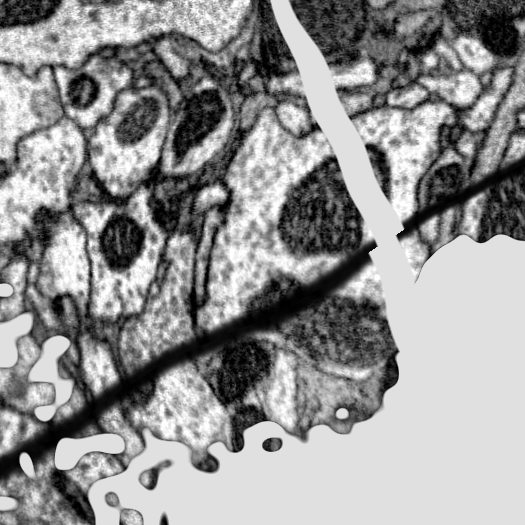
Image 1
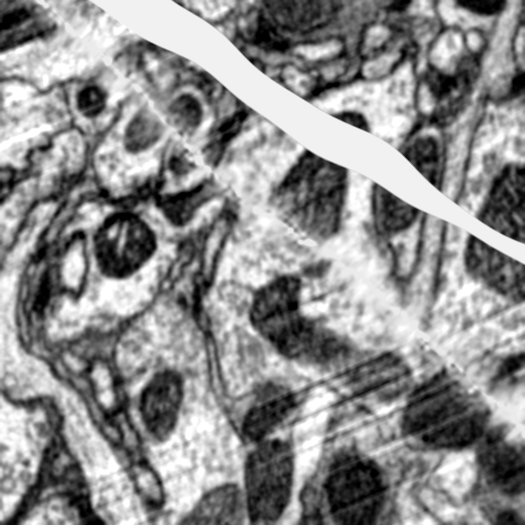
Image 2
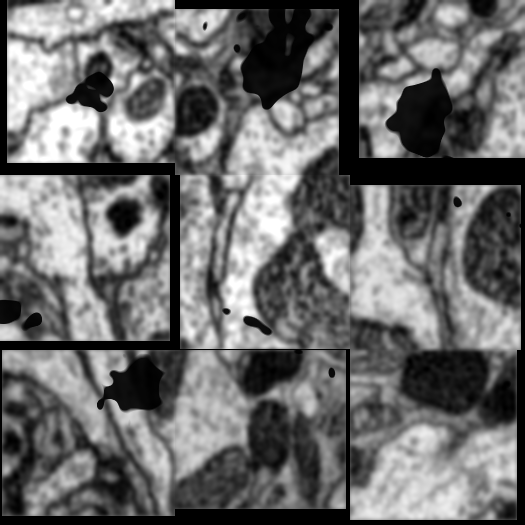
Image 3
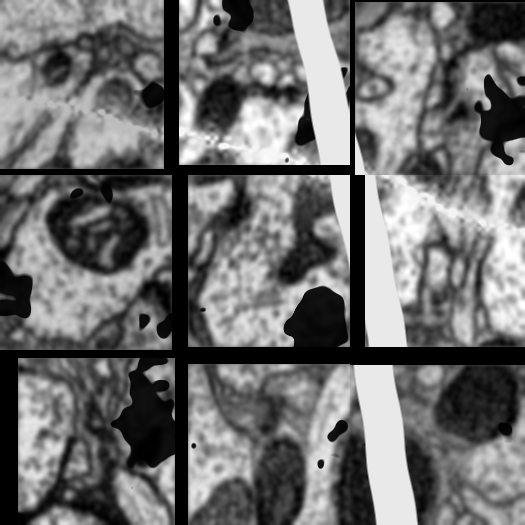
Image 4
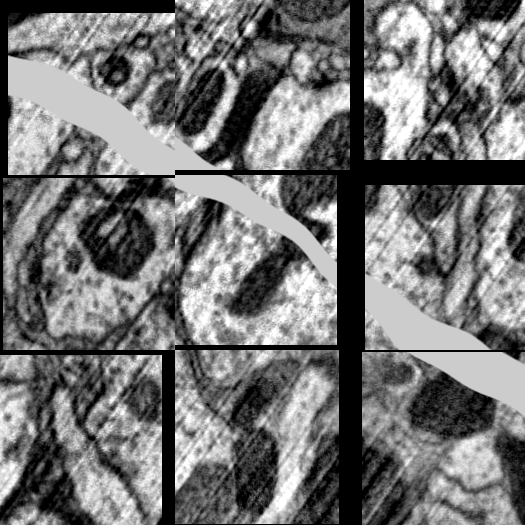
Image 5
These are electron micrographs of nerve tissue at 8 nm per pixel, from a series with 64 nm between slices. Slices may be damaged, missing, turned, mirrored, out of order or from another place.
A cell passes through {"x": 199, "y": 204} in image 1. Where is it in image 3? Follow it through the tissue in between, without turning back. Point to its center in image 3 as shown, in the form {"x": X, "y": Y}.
{"x": 235, "y": 177}

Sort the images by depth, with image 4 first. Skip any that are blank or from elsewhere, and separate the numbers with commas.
4, 5, 2, 1, 3

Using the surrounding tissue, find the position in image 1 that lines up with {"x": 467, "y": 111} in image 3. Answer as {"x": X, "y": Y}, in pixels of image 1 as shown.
{"x": 485, "y": 140}

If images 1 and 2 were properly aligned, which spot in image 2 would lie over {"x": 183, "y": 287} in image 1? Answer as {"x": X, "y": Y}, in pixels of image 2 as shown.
{"x": 192, "y": 281}

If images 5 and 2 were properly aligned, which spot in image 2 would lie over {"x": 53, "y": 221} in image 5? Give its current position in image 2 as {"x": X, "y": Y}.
{"x": 57, "y": 223}

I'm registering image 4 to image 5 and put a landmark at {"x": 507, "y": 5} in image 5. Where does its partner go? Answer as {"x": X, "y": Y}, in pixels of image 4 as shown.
{"x": 517, "y": 22}

